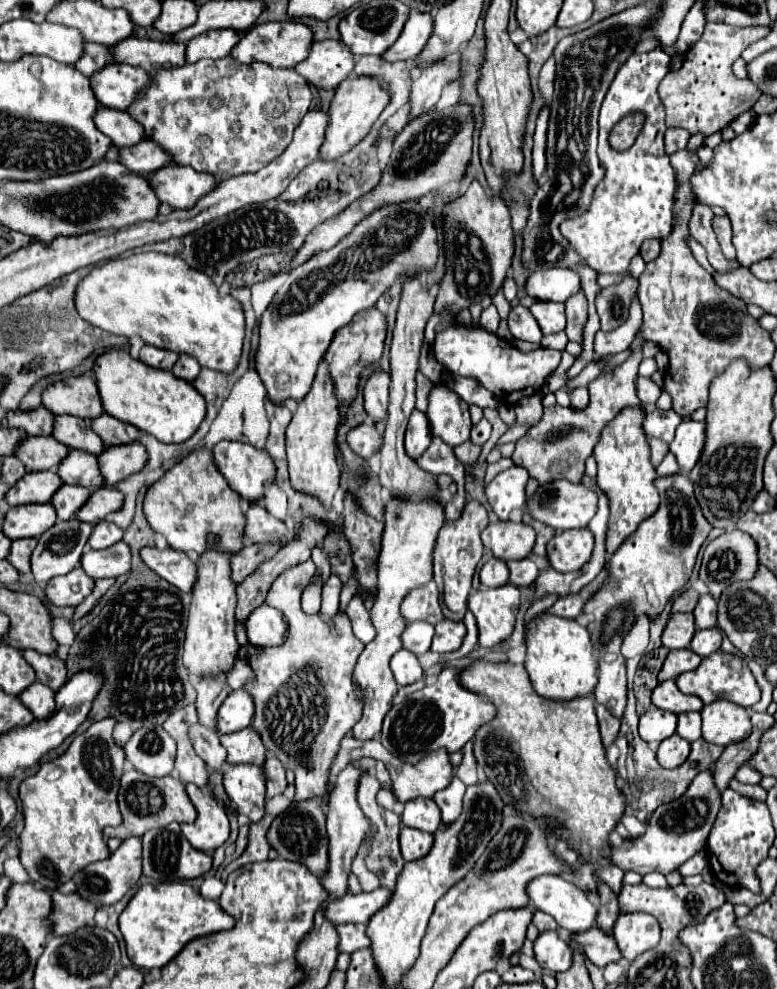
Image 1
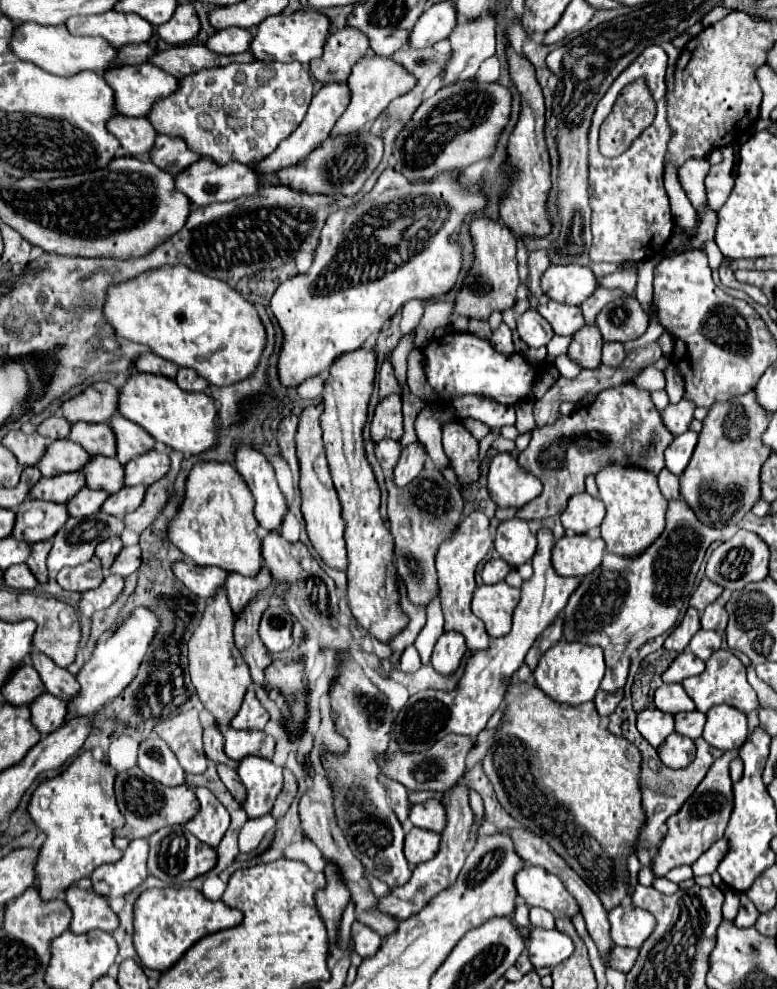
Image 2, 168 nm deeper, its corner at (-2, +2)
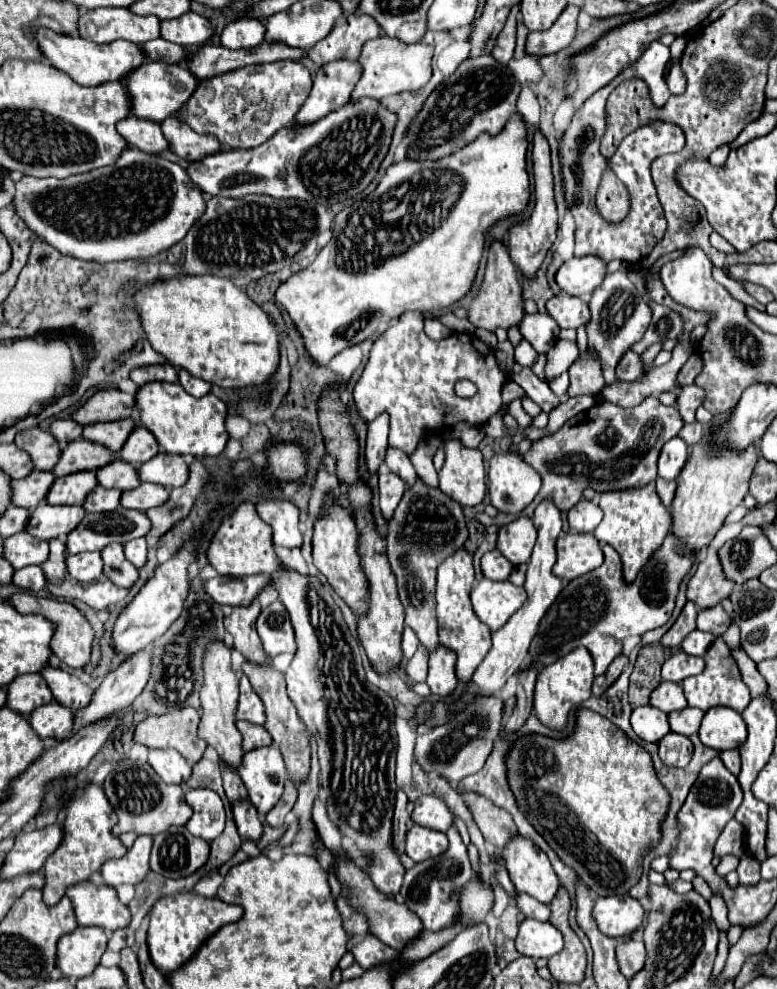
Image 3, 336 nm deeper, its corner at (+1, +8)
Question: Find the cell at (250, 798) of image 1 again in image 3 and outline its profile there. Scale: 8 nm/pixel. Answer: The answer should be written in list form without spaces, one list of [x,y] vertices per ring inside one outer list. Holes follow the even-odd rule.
[[[273,745],[243,753],[239,775],[259,815],[265,815],[279,801],[283,793],[285,773],[287,769],[283,757]]]

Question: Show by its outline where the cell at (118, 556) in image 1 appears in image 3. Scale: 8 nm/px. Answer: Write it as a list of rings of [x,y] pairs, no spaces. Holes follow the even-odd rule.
[[[139,537],[135,541],[127,541],[125,543],[125,557],[135,567],[143,567],[143,563],[147,561],[147,541],[145,541],[145,537]]]

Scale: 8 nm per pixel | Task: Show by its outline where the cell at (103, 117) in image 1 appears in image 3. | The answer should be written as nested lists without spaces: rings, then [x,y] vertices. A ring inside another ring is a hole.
[[[125,117],[117,123],[117,131],[125,137],[125,141],[145,153],[159,153],[167,149],[167,141],[161,133],[159,123],[145,121],[139,117]]]

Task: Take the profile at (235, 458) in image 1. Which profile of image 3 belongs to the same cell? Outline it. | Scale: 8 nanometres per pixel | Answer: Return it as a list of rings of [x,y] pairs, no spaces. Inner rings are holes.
[[[259,499],[257,501],[259,517],[271,525],[273,541],[283,547],[299,547],[301,531],[299,531],[299,509],[287,499]]]

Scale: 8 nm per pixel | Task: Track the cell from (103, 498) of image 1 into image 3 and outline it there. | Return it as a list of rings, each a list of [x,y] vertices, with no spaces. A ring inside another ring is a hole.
[[[141,483],[137,489],[123,491],[121,505],[129,509],[137,509],[137,511],[147,511],[151,507],[165,503],[167,497],[169,497],[169,489],[155,483]]]

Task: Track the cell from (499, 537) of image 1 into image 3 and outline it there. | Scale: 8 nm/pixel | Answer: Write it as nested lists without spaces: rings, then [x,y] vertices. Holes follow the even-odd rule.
[[[517,517],[515,521],[499,527],[499,539],[497,549],[513,563],[525,563],[533,551],[537,539],[537,531],[531,519]]]

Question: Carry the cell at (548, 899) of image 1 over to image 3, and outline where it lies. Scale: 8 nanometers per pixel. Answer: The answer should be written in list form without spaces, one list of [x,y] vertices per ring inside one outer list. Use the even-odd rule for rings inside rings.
[[[513,837],[503,849],[503,859],[519,893],[527,893],[541,903],[553,901],[559,889],[559,877],[555,875],[547,855],[529,839]]]

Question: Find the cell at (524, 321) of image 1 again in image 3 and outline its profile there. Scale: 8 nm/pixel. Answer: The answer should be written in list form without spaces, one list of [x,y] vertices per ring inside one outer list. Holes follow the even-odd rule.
[[[525,313],[519,331],[537,353],[547,353],[551,345],[557,341],[559,325],[547,313]]]

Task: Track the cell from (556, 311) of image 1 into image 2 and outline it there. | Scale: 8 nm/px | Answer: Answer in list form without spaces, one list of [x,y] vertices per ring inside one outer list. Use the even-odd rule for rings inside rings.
[[[544,301],[538,307],[538,313],[552,325],[556,335],[574,335],[578,329],[584,327],[584,317],[580,307],[556,301]]]

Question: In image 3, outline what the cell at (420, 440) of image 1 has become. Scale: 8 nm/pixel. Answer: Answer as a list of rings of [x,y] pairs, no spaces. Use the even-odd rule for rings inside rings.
[[[395,473],[379,475],[379,505],[381,505],[385,519],[393,515],[397,503],[401,501],[403,491],[405,491],[405,481],[401,481]]]

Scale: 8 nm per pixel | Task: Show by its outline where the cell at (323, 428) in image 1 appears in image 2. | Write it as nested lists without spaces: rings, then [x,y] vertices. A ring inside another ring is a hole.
[[[312,405],[306,407],[300,415],[300,425],[296,433],[296,449],[298,449],[298,459],[300,459],[300,491],[302,491],[302,513],[306,519],[306,531],[310,537],[312,547],[320,555],[320,559],[338,571],[346,571],[348,567],[348,557],[346,557],[346,545],[344,545],[344,517],[342,517],[342,507],[330,477],[330,469],[326,463],[324,447],[322,447],[322,431],[320,431],[320,415],[322,415],[322,405]]]

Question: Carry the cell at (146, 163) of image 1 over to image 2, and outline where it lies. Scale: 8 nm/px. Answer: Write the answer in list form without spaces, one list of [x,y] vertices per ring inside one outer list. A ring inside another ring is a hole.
[[[168,135],[156,137],[156,145],[150,151],[150,155],[152,155],[152,161],[160,169],[164,169],[172,175],[178,175],[180,171],[184,171],[186,167],[190,167],[194,161],[200,159],[200,155],[196,151],[188,149],[184,139],[168,137]]]

